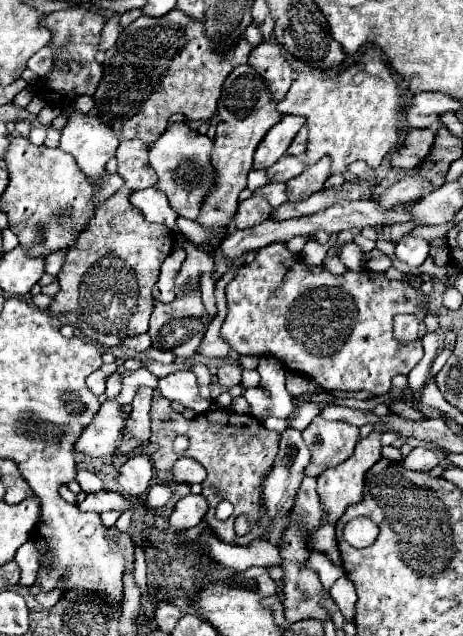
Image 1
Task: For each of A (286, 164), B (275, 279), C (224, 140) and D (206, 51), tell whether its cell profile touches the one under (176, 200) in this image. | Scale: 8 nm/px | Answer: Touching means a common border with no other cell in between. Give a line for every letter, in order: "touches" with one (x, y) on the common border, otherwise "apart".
A: apart
B: apart
C: touches (215, 177)
D: touches (160, 135)

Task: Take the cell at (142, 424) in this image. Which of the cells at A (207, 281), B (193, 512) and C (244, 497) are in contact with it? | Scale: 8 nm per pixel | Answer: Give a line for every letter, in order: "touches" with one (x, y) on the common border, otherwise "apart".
A: apart
B: apart
C: touches (150, 415)

